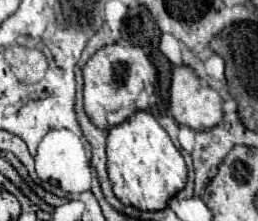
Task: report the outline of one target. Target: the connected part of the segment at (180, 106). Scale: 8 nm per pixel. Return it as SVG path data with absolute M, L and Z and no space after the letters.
M180 66L172 70L170 112L180 126L196 132L212 130L222 120L222 98L202 84L188 66Z

